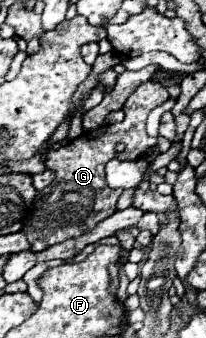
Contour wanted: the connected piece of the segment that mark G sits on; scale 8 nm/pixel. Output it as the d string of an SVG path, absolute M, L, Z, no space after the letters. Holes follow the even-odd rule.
M146 81L126 99L124 103L126 119L122 123L104 125L84 137L70 141L68 145L62 145L60 149L50 151L46 159L46 167L56 173L56 181L36 195L30 207L30 213L24 221L24 227L22 227L22 233L32 243L30 245L32 251L44 251L66 239L76 239L88 233L96 223L100 223L102 219L110 217L116 211L116 201L122 189L110 189L106 185L104 165L115 157L122 161L140 157L150 147L156 145L156 139L148 137L146 133L146 117L154 107L166 101L168 97L166 93L168 91L158 81ZM118 143L126 145L122 153L117 153L114 149Z

